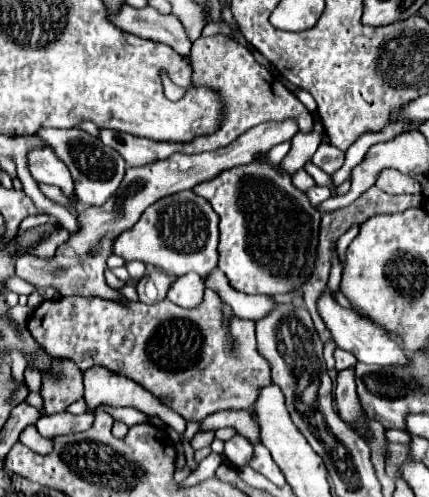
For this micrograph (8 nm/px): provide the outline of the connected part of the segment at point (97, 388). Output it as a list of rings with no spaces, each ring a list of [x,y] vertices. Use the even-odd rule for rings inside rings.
[[[93,366],[93,368],[89,368],[85,372],[85,400],[87,400],[89,408],[99,408],[99,406],[111,406],[111,408],[135,406],[141,412],[145,412],[147,416],[157,414],[167,426],[171,426],[177,432],[185,430],[185,420],[177,412],[173,412],[169,406],[159,402],[157,396],[153,396],[147,388],[143,388],[135,380],[129,380],[127,376],[117,376],[117,372],[109,372],[107,368],[101,368],[101,366]]]

